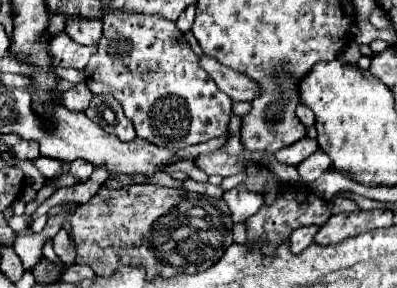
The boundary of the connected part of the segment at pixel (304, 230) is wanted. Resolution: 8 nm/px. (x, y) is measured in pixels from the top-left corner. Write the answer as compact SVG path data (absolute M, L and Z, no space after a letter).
M316 224L296 228L296 230L290 234L290 248L292 248L292 252L298 254L298 252L302 252L304 248L308 248L308 246L314 242L314 236L316 236L318 230L320 230L320 226L316 226Z

